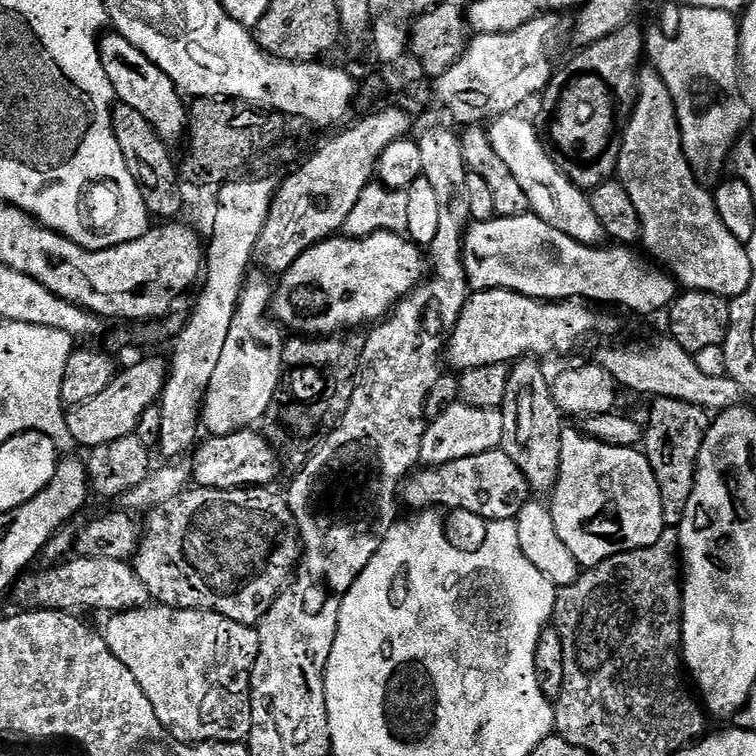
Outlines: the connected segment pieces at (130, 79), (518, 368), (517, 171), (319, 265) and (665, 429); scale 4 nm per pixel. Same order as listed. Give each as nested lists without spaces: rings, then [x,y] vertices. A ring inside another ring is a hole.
[[[108,30],[99,37],[100,61],[102,70],[106,70],[106,78],[110,78],[110,86],[114,90],[116,100],[123,107],[138,110],[150,126],[169,142],[185,135],[188,127],[188,108],[186,107],[185,97],[182,95],[176,83],[170,79],[134,42],[130,42],[125,36],[121,36],[115,30]],[[184,100],[185,104],[184,104]]]
[[[521,358],[511,365],[502,405],[504,413],[503,451],[514,458],[514,462],[528,479],[533,493],[551,493],[560,478],[562,458],[562,434],[566,427],[565,417],[552,397],[549,377],[544,377],[544,368],[539,359]]]
[[[520,114],[499,116],[497,120],[491,121],[487,133],[494,150],[511,170],[516,188],[524,191],[524,196],[532,207],[529,209],[535,215],[554,226],[554,230],[562,230],[562,234],[583,244],[596,246],[605,239],[604,227],[602,222],[598,222],[598,214],[594,214],[591,199],[569,180],[567,174],[560,171],[553,153],[546,147],[542,136],[540,141],[540,136],[530,121],[523,120]]]
[[[376,232],[360,239],[351,239],[340,234],[335,238],[322,240],[310,250],[306,250],[288,267],[288,271],[283,273],[282,280],[285,280],[283,283],[289,288],[293,288],[297,282],[326,286],[331,294],[336,296],[336,300],[333,303],[330,320],[324,322],[322,327],[327,334],[336,334],[333,332],[339,328],[360,328],[367,320],[383,321],[405,296],[416,291],[424,283],[429,268],[425,249],[408,239],[407,235],[399,232]]]
[[[674,398],[651,401],[652,413],[646,420],[642,451],[658,478],[658,494],[662,494],[662,518],[665,525],[678,526],[686,514],[686,502],[696,485],[696,467],[708,433],[710,416],[707,411],[690,402]]]

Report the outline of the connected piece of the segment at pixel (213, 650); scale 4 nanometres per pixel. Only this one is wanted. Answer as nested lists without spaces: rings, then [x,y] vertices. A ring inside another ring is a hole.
[[[141,606],[131,608],[129,612],[118,612],[107,617],[108,625],[102,628],[106,646],[134,674],[134,682],[142,686],[142,694],[150,698],[150,706],[154,706],[154,714],[158,714],[158,722],[162,722],[165,732],[172,735],[173,740],[181,740],[184,744],[203,744],[209,740],[221,740],[227,744],[238,744],[247,741],[252,729],[252,667],[258,658],[260,649],[260,633],[253,625],[234,622],[217,612],[203,612],[197,608],[166,608],[163,606]]]

